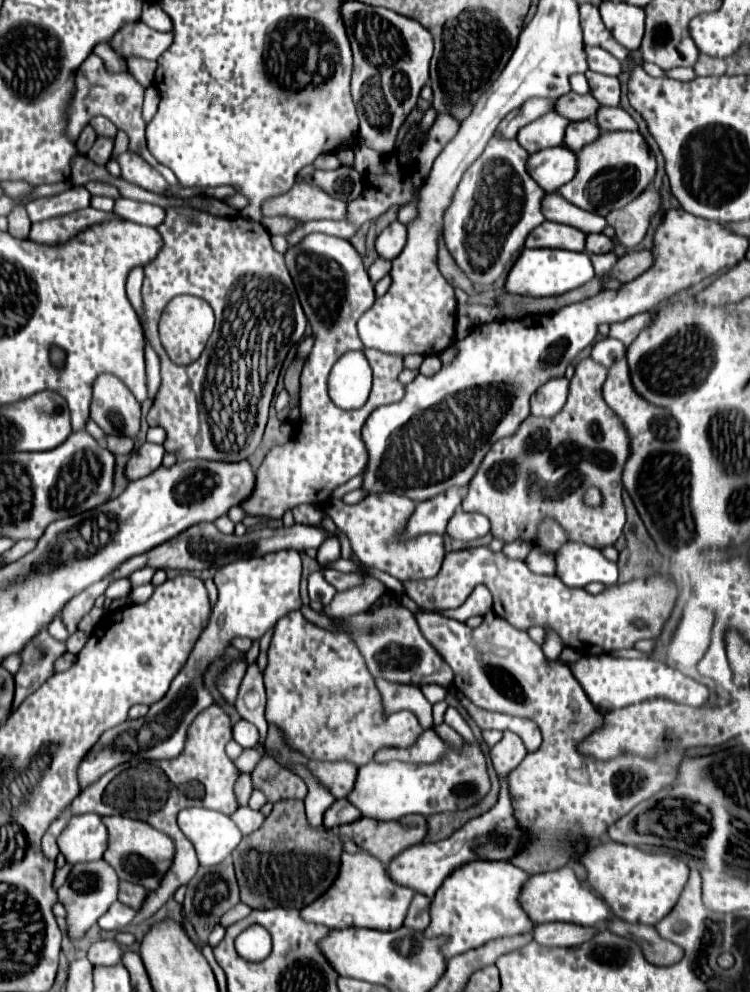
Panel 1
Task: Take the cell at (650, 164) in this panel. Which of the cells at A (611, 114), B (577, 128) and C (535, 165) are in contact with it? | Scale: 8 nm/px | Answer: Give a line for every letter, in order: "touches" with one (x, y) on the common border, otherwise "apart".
A: touches (620, 130)
B: touches (590, 143)
C: touches (574, 174)

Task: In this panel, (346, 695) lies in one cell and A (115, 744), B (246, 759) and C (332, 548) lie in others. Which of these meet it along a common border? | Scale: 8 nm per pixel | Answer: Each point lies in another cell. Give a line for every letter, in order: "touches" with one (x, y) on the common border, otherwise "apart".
A: touches (284, 615)
B: apart
C: apart

